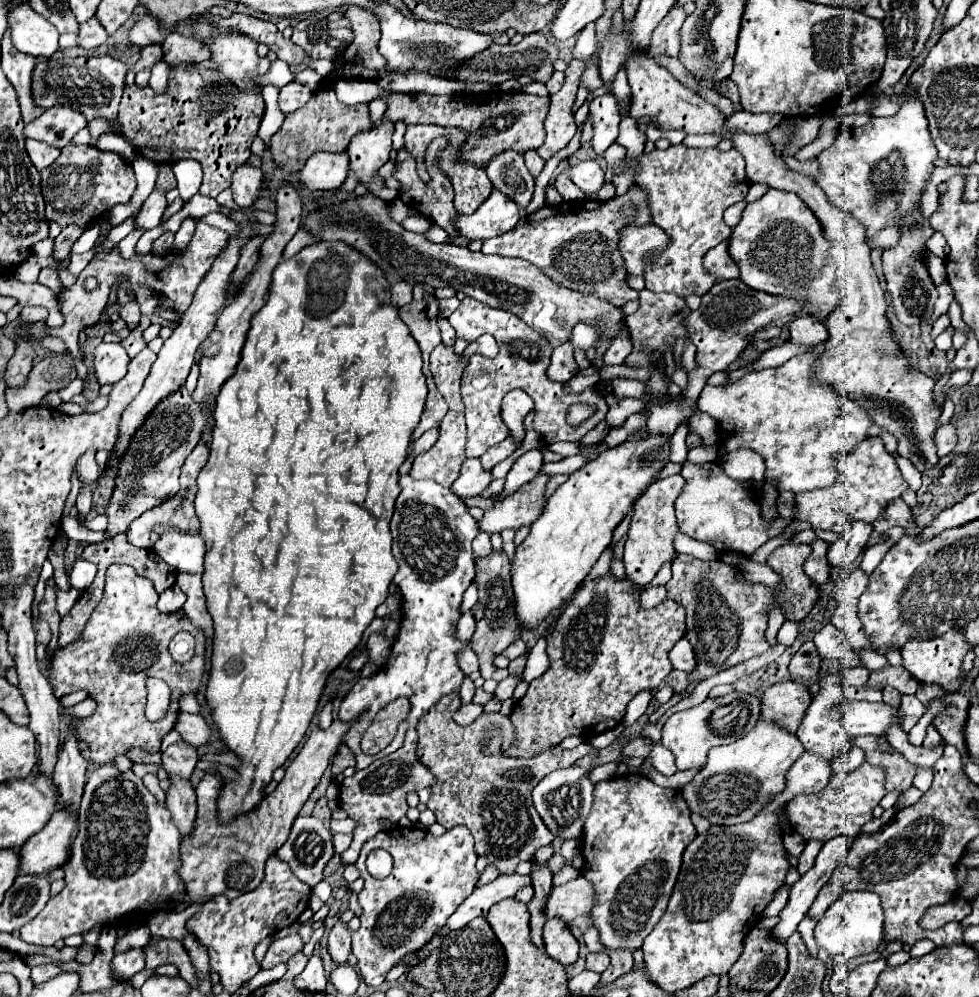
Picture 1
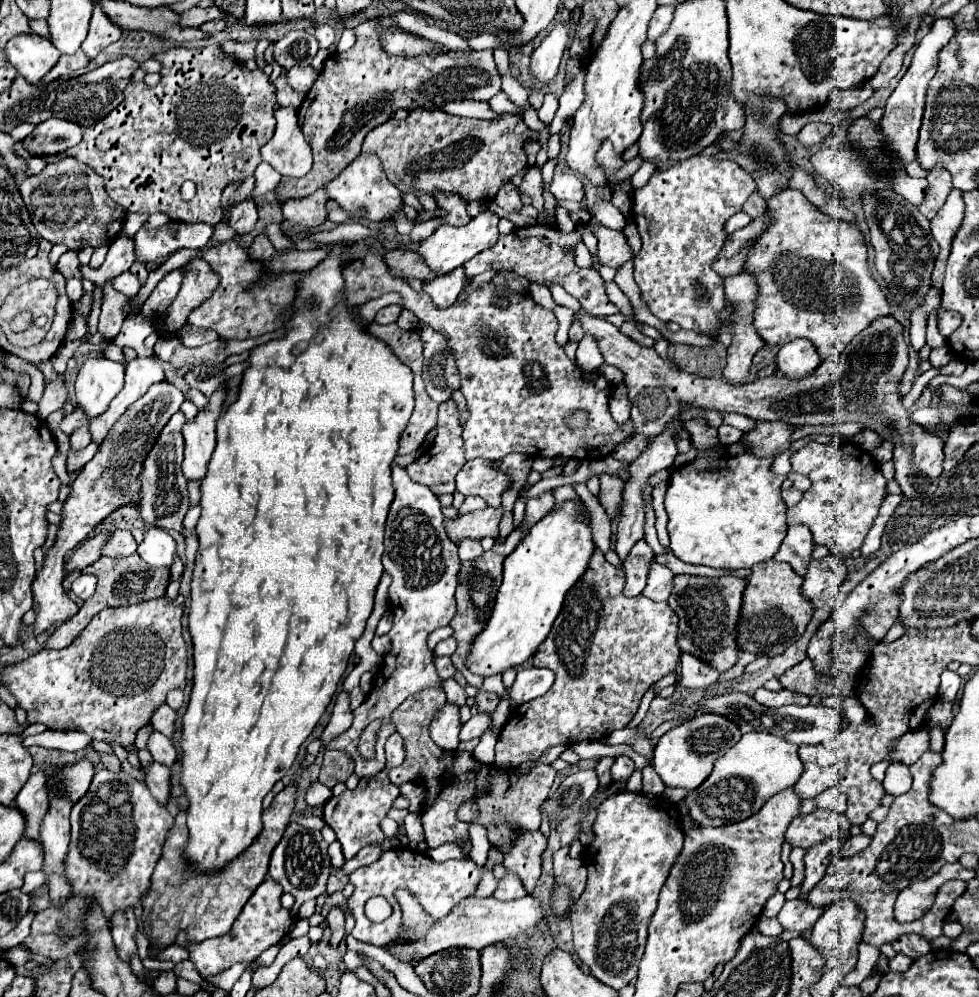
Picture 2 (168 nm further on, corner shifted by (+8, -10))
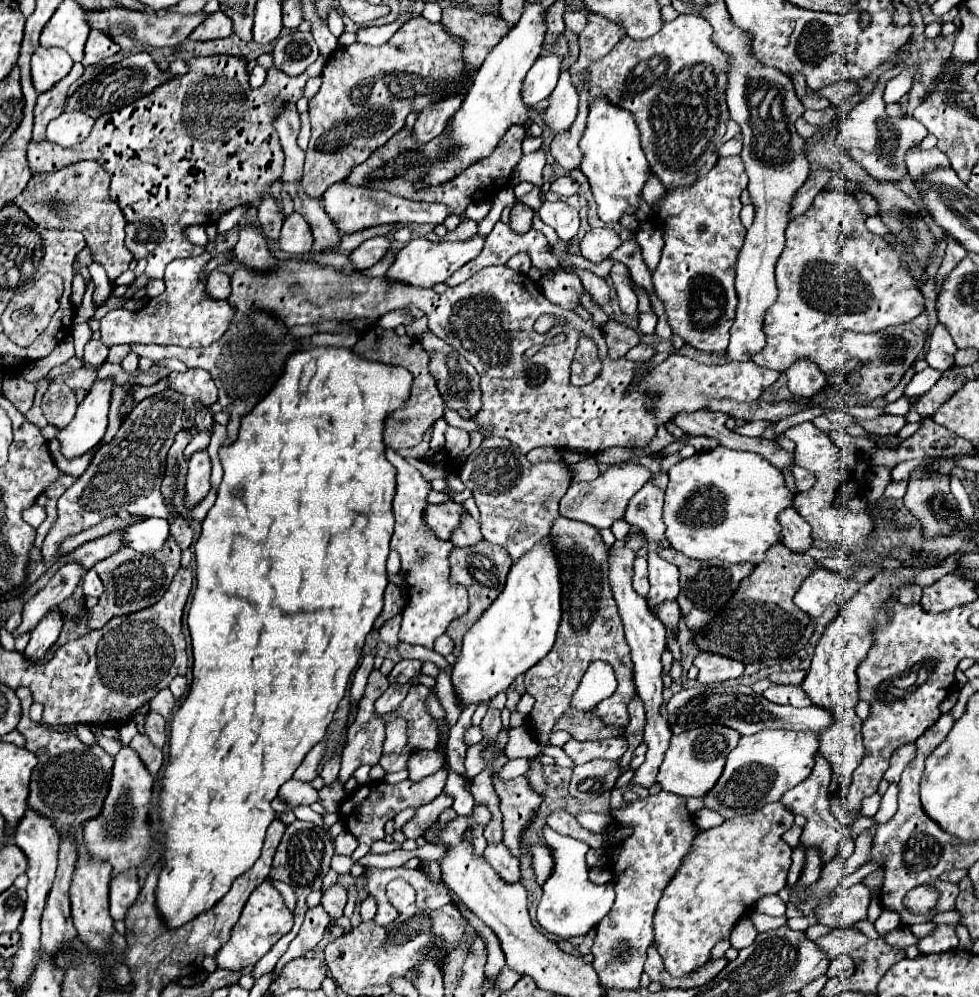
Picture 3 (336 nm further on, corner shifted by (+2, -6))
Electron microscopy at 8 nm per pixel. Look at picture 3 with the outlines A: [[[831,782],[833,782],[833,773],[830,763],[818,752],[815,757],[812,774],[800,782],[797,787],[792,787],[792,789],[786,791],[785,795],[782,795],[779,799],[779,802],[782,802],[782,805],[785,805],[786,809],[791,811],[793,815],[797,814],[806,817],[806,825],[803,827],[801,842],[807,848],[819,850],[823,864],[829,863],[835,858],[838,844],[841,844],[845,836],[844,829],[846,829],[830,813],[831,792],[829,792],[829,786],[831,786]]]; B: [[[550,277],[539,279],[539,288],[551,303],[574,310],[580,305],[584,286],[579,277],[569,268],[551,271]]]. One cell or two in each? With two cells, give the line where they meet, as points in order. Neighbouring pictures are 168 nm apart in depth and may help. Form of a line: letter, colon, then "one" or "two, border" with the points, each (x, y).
A: one
B: one

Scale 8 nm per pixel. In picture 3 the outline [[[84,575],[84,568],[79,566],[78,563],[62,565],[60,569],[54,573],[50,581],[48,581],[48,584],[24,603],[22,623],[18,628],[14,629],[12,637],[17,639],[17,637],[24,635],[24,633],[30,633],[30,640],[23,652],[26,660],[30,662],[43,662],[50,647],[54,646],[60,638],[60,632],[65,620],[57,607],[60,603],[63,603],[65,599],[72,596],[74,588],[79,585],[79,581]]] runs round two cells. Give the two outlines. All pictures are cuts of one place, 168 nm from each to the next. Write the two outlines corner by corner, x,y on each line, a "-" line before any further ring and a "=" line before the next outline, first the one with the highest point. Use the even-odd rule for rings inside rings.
78,563
62,565
48,584
24,603
22,623
14,629
12,637
17,639
24,633
32,634
34,628
50,611
55,611
60,603
72,596
74,588
79,585
79,581
84,575
84,568
=
56,608
50,611
30,634
30,640
23,655
30,662
43,662
50,647
54,646
60,638
60,632
64,624
63,616

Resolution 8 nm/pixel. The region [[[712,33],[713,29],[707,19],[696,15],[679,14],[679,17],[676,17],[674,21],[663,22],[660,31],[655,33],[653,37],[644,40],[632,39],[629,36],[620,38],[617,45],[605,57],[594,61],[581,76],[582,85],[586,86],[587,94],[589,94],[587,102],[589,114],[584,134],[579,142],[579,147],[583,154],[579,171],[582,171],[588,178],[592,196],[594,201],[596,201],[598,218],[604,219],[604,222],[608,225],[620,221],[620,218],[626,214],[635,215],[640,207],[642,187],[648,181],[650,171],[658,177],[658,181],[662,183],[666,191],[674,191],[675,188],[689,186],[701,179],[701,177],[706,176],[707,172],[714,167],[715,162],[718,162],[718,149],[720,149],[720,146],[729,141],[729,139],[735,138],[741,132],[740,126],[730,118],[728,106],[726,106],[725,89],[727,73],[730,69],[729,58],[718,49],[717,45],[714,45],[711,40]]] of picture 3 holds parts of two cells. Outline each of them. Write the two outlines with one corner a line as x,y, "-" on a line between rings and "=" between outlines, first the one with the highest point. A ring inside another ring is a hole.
679,14
674,21
663,22
660,31
653,37
644,40
629,36
620,38
605,57
594,61
581,76
582,85
586,86
589,94
587,106
603,98
633,115
650,170
666,191
689,186
706,176
715,162
718,162
720,146
741,132
740,126
730,118
726,106
729,58
714,45
712,33
713,29
707,19
=
603,98
594,100
589,106
587,125
579,147
583,154
579,171
588,178
598,218
610,225
626,214
634,216
640,207
642,187
648,181
651,170
642,151
633,115

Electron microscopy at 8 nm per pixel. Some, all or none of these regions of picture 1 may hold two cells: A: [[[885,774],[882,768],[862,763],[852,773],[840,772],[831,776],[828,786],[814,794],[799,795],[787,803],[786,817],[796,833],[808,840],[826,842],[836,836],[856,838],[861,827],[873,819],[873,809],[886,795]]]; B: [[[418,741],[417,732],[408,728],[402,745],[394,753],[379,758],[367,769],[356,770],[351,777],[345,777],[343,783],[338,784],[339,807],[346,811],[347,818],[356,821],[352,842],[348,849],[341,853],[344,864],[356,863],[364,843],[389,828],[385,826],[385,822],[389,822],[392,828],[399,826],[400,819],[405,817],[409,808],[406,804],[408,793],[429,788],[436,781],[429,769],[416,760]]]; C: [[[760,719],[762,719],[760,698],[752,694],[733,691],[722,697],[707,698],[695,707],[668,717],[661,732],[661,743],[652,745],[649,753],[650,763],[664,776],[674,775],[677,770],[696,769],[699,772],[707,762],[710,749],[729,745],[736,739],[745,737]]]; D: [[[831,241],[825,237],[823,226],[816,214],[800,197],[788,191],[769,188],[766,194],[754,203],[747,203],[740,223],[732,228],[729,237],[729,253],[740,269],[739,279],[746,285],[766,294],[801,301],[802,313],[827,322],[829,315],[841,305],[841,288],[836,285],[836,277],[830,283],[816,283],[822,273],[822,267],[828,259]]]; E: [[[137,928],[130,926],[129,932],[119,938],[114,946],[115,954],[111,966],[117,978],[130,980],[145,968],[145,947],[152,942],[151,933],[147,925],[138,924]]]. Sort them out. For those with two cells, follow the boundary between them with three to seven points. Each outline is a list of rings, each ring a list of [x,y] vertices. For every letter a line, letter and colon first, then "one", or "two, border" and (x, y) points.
A: one
B: one
C: two, border (660, 743), (672, 753), (672, 759), (677, 769)
D: one
E: two, border (144, 948), (131, 945), (127, 949), (121, 949), (115, 953)

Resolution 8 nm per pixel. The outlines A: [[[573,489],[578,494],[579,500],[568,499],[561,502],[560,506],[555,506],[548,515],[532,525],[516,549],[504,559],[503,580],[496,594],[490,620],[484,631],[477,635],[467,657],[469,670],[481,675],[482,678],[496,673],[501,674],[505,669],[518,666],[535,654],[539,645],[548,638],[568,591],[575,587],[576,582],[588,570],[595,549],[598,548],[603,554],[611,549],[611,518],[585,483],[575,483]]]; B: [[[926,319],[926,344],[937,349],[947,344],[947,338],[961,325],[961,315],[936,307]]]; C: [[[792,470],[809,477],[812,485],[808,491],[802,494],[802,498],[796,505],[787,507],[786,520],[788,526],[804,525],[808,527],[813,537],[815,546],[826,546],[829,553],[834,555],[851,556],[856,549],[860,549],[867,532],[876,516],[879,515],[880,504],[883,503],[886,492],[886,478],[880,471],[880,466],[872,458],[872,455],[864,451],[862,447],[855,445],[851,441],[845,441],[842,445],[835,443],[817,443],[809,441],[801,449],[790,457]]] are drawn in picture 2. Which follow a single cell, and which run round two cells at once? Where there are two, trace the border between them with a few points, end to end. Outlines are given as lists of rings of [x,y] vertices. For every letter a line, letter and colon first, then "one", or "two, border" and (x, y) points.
A: two, border (579, 499), (589, 512), (590, 528), (596, 548)
B: two, border (939, 308), (937, 312), (937, 328), (939, 334), (946, 340)
C: one

